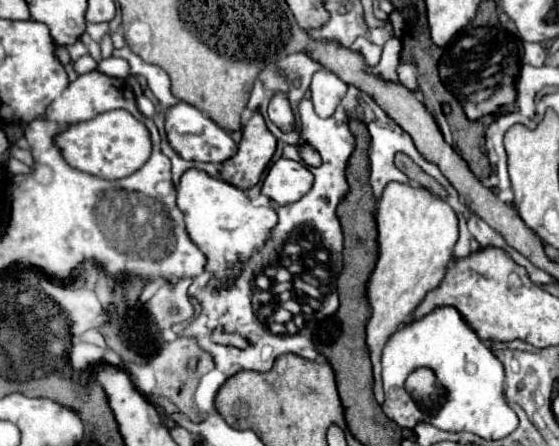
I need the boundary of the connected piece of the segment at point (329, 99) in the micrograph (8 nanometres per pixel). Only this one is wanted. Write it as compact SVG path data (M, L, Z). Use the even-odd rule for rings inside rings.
M326 69L316 71L310 83L310 97L316 113L320 117L330 117L340 105L340 101L344 99L346 91L348 91L348 85L332 71L326 71Z

